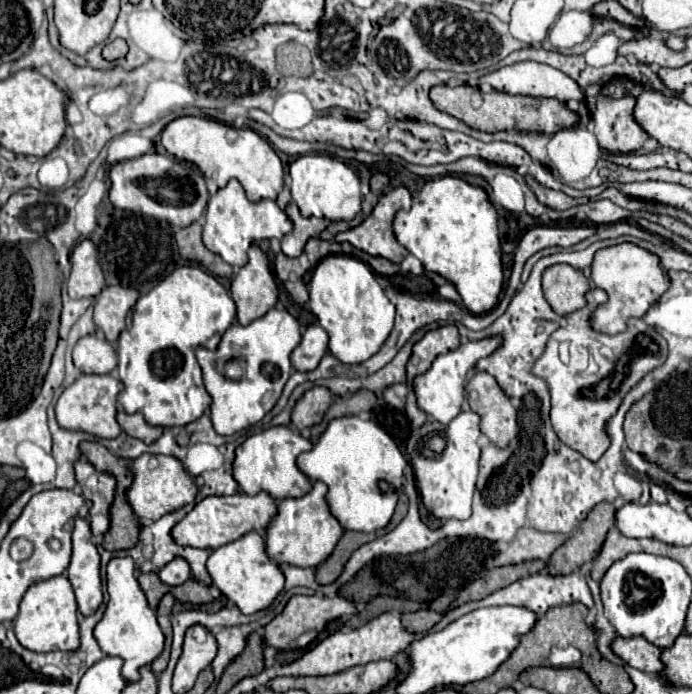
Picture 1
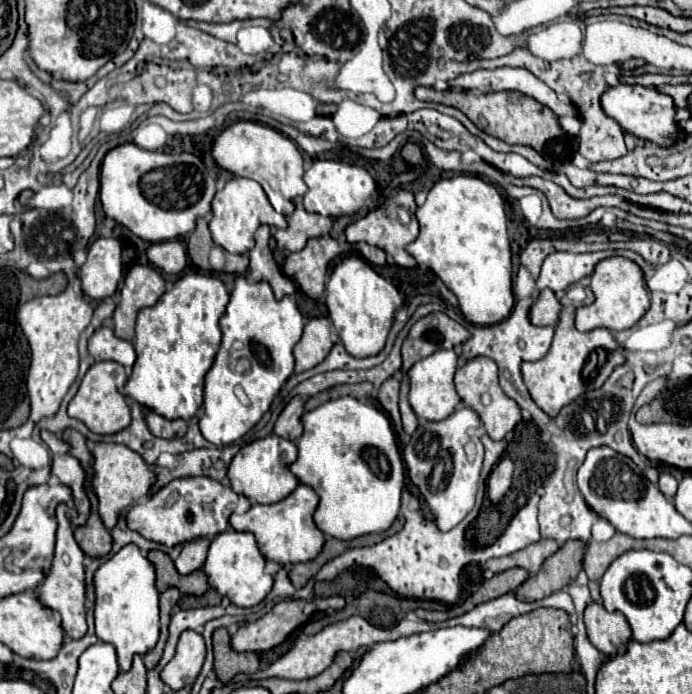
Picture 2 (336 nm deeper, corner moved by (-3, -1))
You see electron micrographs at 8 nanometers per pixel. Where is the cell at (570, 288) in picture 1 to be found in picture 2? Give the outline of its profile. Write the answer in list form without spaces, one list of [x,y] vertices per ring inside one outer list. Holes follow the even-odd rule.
[[[543,289],[539,299],[535,301],[535,305],[531,307],[531,323],[555,327],[561,309],[563,309],[563,305],[555,297],[555,293],[551,289]]]

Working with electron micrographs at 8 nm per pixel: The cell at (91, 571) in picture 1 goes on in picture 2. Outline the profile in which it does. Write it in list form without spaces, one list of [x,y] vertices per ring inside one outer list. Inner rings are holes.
[[[69,505],[57,507],[59,527],[57,527],[55,559],[53,559],[51,569],[45,571],[45,581],[37,589],[37,595],[43,601],[43,605],[55,609],[61,615],[61,625],[65,629],[65,633],[73,639],[79,639],[87,631],[87,621],[85,621],[85,567],[83,567],[85,553],[81,551],[81,547],[77,545],[77,541],[73,537],[73,525],[71,525],[73,515],[75,515],[75,511]]]

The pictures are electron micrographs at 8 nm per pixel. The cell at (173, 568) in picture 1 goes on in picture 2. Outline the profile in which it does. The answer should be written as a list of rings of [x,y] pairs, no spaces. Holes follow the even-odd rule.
[[[197,539],[197,541],[189,541],[183,545],[181,555],[175,559],[175,567],[181,575],[189,575],[193,571],[197,571],[207,557],[207,547],[209,547],[209,539]]]

